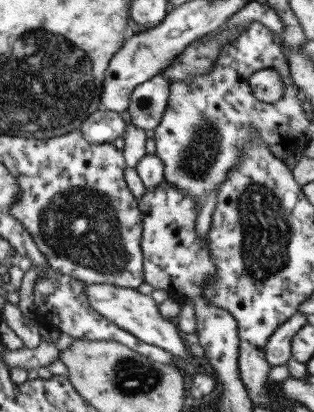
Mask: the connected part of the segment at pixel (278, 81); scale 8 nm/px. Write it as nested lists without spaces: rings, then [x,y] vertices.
[[[274,67],[255,71],[249,83],[252,95],[266,104],[277,104],[286,95],[286,83]]]

